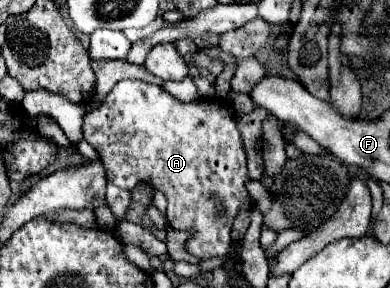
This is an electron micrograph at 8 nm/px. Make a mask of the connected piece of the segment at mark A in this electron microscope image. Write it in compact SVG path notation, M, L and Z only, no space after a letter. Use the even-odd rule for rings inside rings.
M124 79L120 83L116 83L116 87L104 97L104 101L86 113L84 117L84 139L98 151L98 155L102 157L104 161L104 167L106 167L106 177L108 181L116 183L118 187L130 191L136 183L140 181L146 181L150 183L152 187L158 187L160 191L166 193L168 197L168 221L174 229L178 231L186 231L188 233L188 241L186 241L186 249L200 257L200 259L210 259L210 257L216 257L216 255L226 255L230 251L230 229L232 229L232 221L238 213L238 209L244 205L244 203L250 203L250 197L248 197L248 191L244 187L244 183L248 181L248 171L246 171L246 153L244 153L244 147L242 147L242 137L240 137L240 131L236 127L236 121L234 121L234 111L228 107L228 103L224 99L218 99L218 97L208 97L208 99L202 99L198 103L182 103L178 101L176 97L172 97L170 93L166 93L164 89L156 87L156 85L148 85L148 83L142 83L142 81L130 81L130 79ZM218 203L224 205L224 211L220 211L220 207L216 207Z

